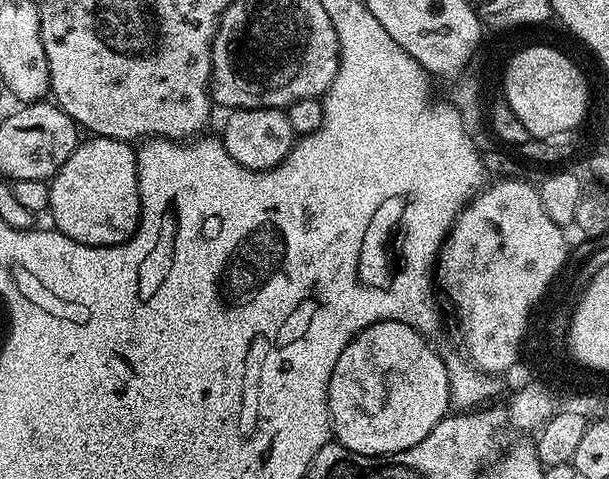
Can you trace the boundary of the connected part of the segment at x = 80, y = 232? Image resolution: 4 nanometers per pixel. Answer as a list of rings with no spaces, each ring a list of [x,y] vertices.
[[[91,135],[79,143],[77,150],[60,166],[60,170],[49,181],[50,185],[50,206],[48,216],[54,219],[53,227],[59,232],[63,232],[68,238],[72,238],[81,244],[88,246],[112,246],[113,244],[123,244],[126,240],[131,240],[134,231],[138,229],[138,220],[142,217],[142,203],[140,202],[140,190],[138,189],[138,153],[127,141],[108,138],[107,136]]]

